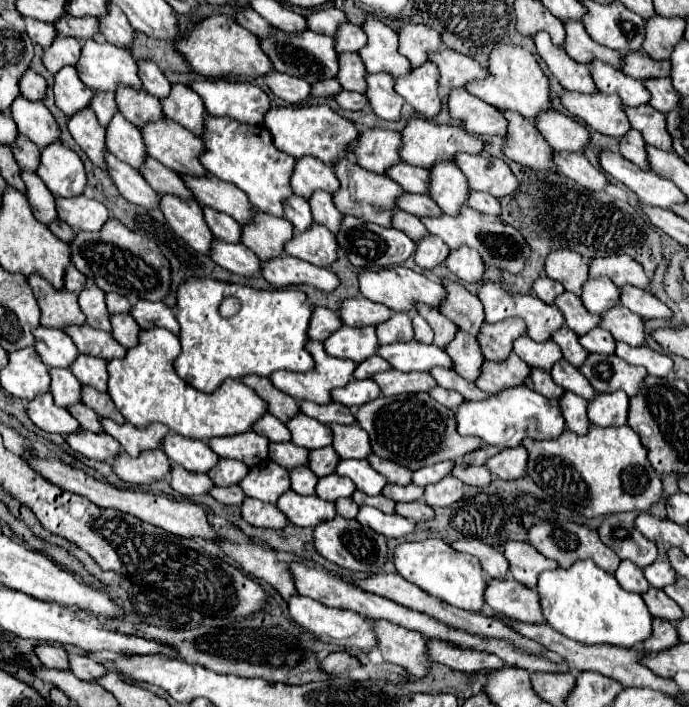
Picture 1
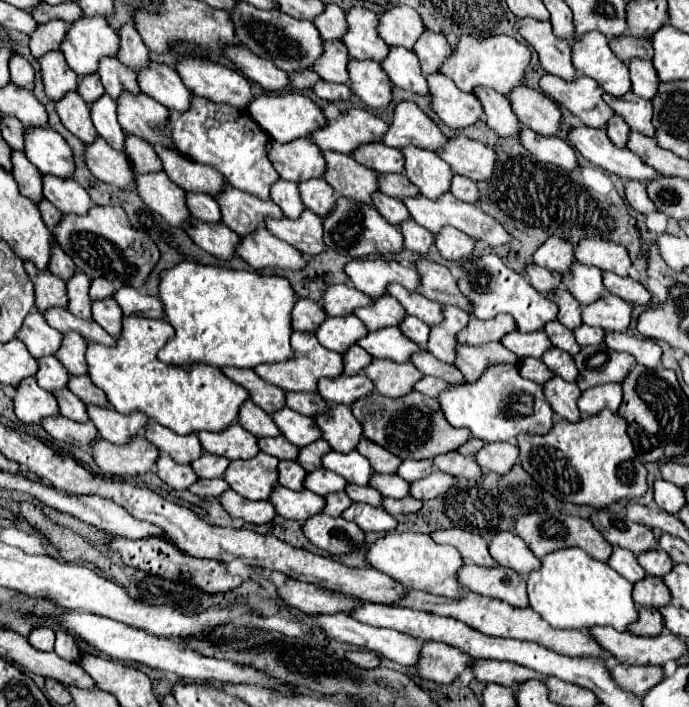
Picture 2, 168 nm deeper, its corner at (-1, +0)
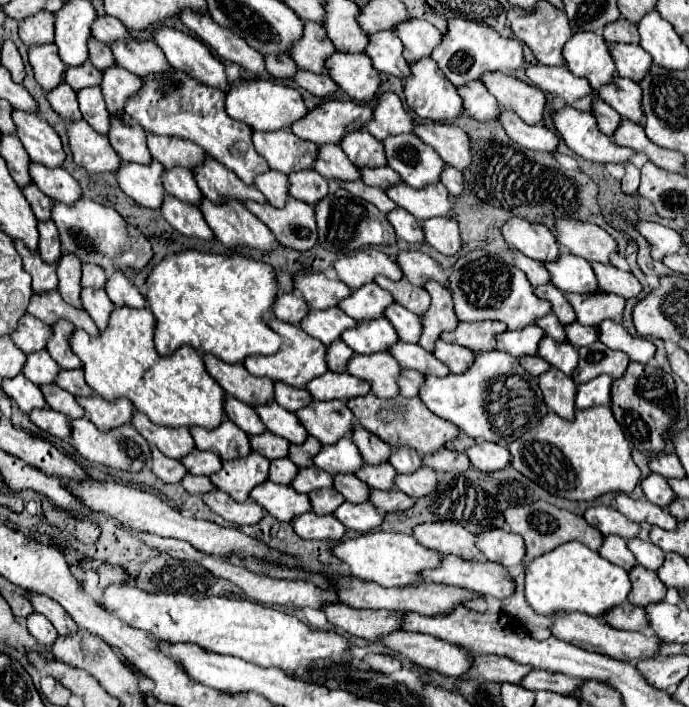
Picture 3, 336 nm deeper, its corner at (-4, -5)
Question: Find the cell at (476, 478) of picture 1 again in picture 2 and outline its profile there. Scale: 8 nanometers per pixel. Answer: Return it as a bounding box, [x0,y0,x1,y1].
[433,451,481,479]

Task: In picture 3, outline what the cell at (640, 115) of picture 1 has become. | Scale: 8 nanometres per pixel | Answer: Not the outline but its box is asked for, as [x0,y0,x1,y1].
[598,78,644,124]

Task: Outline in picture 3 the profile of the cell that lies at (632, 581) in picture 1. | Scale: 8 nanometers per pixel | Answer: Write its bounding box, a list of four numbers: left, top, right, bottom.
[598,536,636,572]

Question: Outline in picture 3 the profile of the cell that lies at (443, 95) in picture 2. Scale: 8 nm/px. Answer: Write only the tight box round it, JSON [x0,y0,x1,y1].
[404,58,464,122]

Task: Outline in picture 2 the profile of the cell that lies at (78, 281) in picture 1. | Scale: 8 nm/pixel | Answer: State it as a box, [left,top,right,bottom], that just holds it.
[49,241,75,281]

